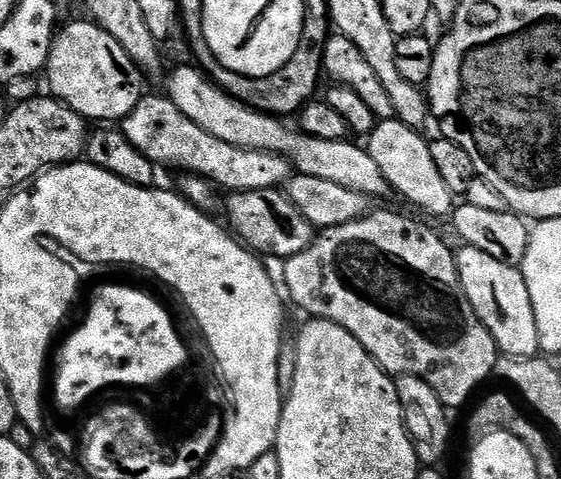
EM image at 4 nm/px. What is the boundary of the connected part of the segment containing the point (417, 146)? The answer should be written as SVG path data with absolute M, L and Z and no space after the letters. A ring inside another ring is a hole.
M397 120L379 121L365 141L368 155L381 169L381 175L392 190L396 189L405 200L435 217L446 218L452 212L453 194L445 187L445 179L433 164L433 155L428 138L423 138L416 130L405 127Z

